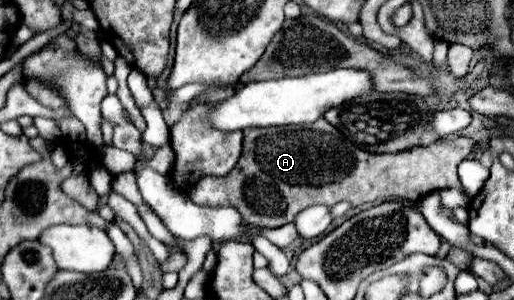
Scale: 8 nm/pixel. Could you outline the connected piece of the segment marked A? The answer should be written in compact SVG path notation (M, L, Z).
M326 118L304 126L246 128L244 150L232 172L218 178L202 176L190 188L190 198L206 206L232 206L250 224L280 228L314 204L334 206L342 200L354 206L376 200L416 202L434 190L452 186L462 190L456 166L474 146L476 140L470 136L452 136L398 154L370 154L332 136L332 124Z

